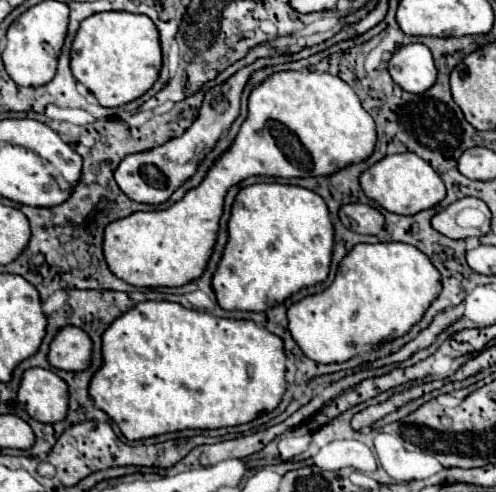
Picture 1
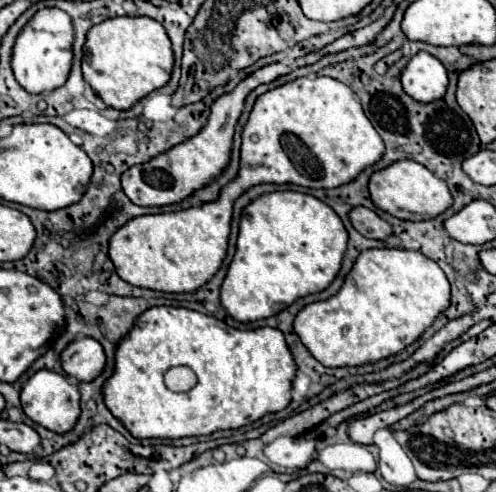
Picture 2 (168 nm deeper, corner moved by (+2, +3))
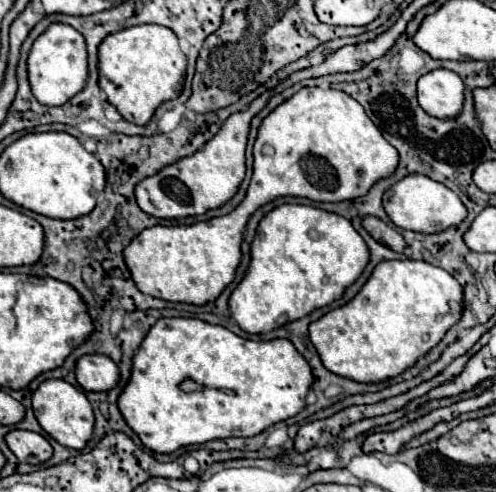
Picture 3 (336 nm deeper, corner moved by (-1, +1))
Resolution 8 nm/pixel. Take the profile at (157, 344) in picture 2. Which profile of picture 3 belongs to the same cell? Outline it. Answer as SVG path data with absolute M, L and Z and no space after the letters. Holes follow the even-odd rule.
M163 317L159 319L139 345L131 377L117 399L119 411L127 425L137 433L143 445L155 453L171 453L179 447L205 443L225 437L253 437L269 425L297 415L305 407L305 395L311 387L311 369L303 355L291 345L289 339L251 341L243 339L223 325L211 325L201 319ZM185 379L197 379L205 385L205 391L183 393L179 383Z

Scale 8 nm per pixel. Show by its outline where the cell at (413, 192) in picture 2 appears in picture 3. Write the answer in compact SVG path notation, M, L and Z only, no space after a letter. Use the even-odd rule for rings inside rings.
M419 173L407 175L401 181L397 181L395 185L391 185L383 193L383 207L385 207L385 213L389 215L389 219L397 227L409 229L409 231L419 231L419 233L437 233L451 225L459 225L467 217L465 205L449 187L445 187L439 181L429 179L427 175L419 175Z

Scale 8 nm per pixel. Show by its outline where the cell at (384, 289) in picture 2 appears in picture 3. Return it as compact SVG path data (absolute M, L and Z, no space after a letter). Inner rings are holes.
M413 259L381 261L349 303L309 325L309 339L331 373L375 383L403 373L435 347L461 311L463 289L445 269Z

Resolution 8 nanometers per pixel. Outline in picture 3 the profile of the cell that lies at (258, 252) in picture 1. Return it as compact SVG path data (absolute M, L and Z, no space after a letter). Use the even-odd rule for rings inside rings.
M279 205L259 221L257 235L251 243L251 263L247 267L243 281L233 289L229 297L231 317L245 333L251 335L277 329L289 321L305 317L313 309L319 309L339 299L343 291L361 275L367 261L369 249L363 237L353 229L353 225L345 217L339 217L313 205Z

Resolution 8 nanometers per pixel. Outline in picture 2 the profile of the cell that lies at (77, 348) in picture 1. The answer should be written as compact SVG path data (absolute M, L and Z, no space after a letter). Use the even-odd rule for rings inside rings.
M84 337L80 341L70 343L62 355L62 369L80 383L90 383L96 375L102 373L106 365L106 355L100 343L92 337Z

